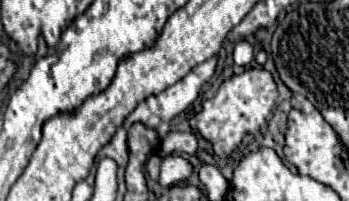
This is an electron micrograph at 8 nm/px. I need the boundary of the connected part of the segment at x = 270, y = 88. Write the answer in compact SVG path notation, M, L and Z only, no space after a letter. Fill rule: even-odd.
M253 68L231 80L225 80L219 92L203 102L203 110L191 118L191 126L201 132L203 138L213 142L213 150L217 156L229 156L243 140L243 134L256 133L260 124L267 121L269 113L275 107L278 96L277 86L271 80L271 74L265 68ZM257 92L257 94L255 94Z

